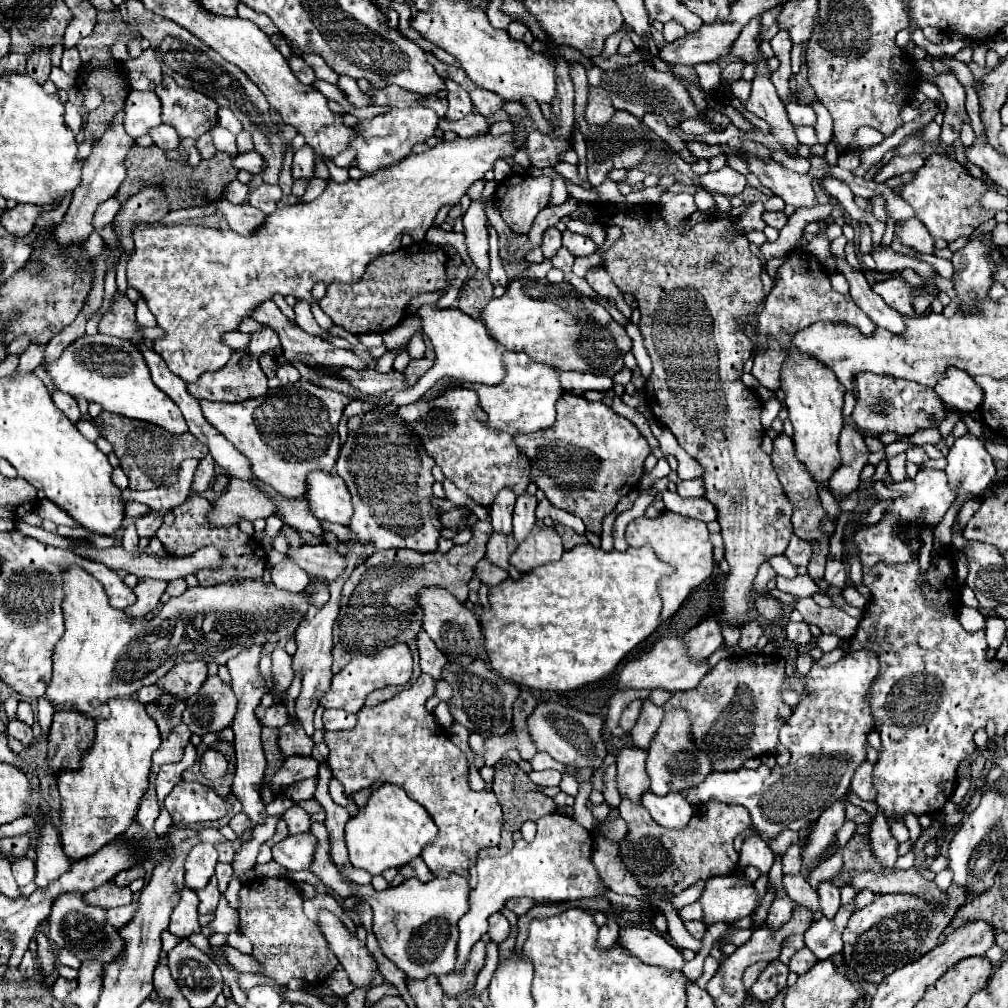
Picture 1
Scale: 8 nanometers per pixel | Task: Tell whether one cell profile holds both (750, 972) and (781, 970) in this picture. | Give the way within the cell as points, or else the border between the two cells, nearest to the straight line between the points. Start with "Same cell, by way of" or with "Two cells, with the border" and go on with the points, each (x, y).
Two cells, with the border (748, 992), (765, 970), (767, 963)

